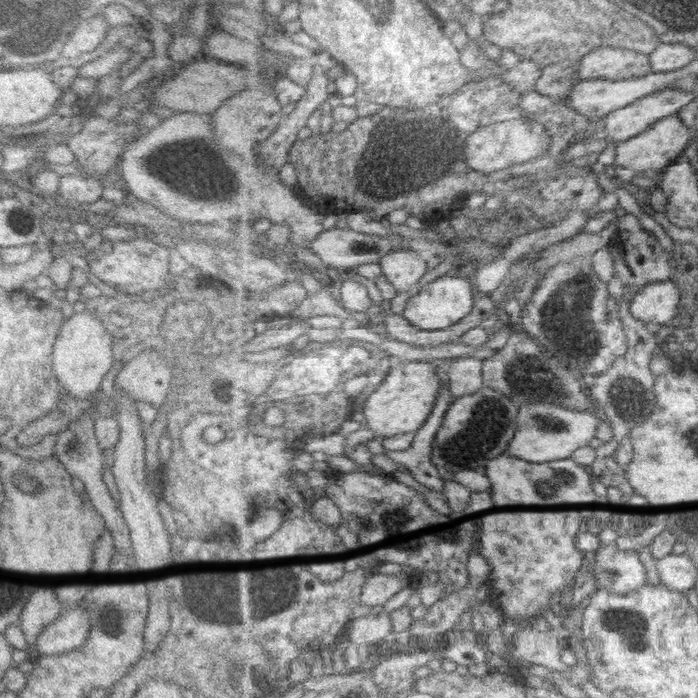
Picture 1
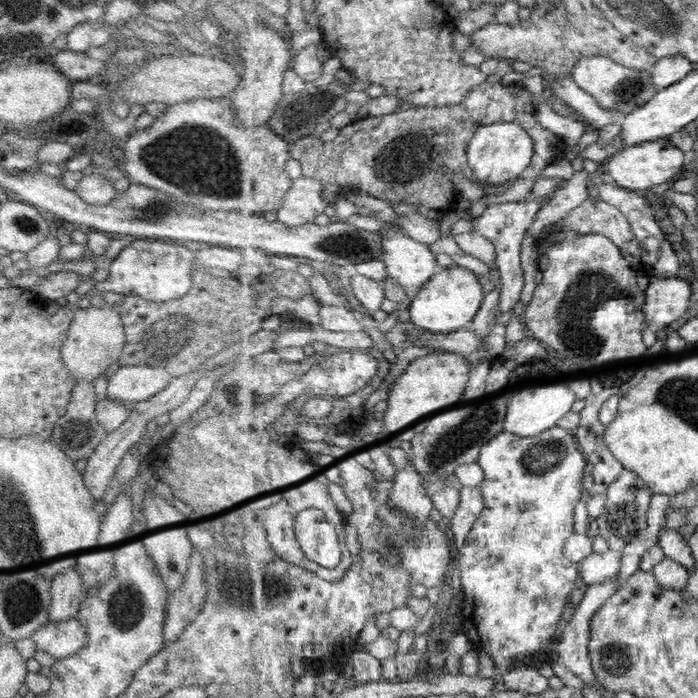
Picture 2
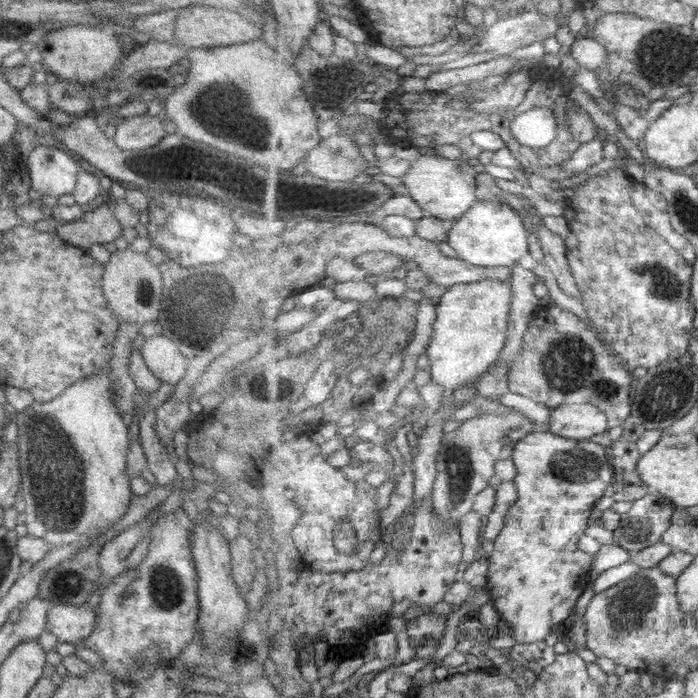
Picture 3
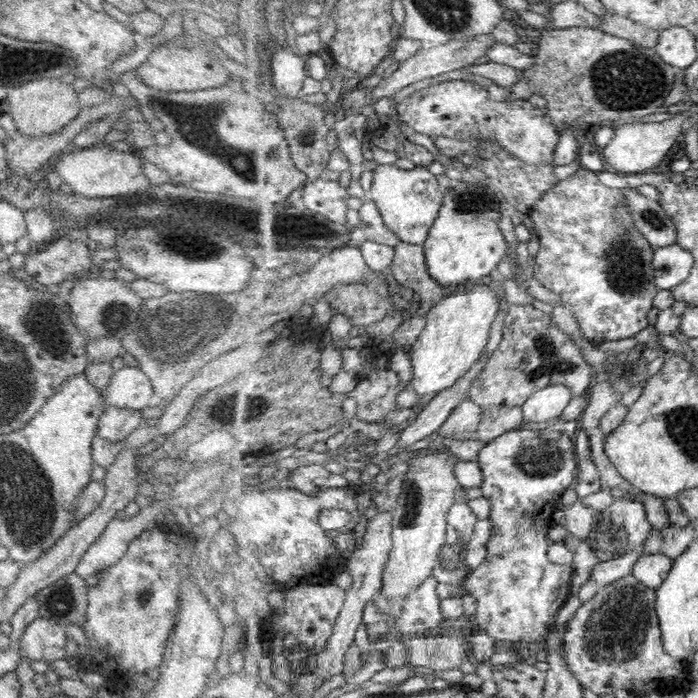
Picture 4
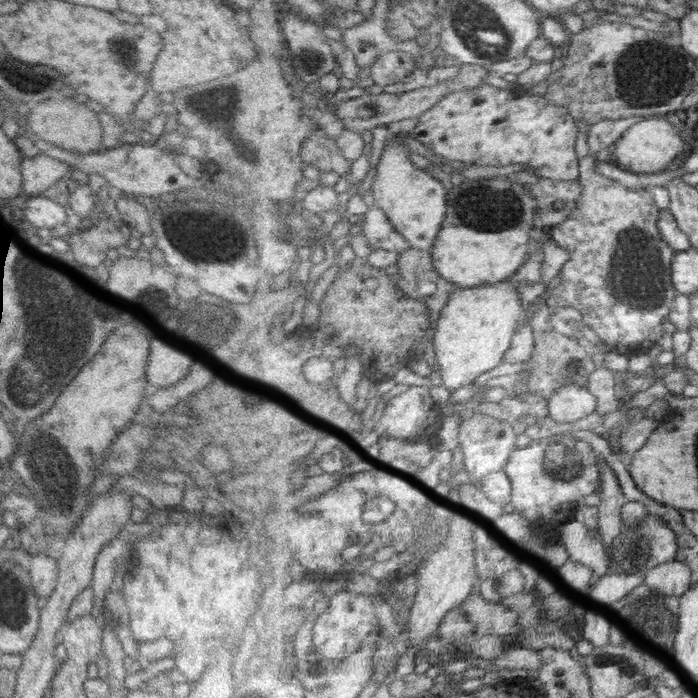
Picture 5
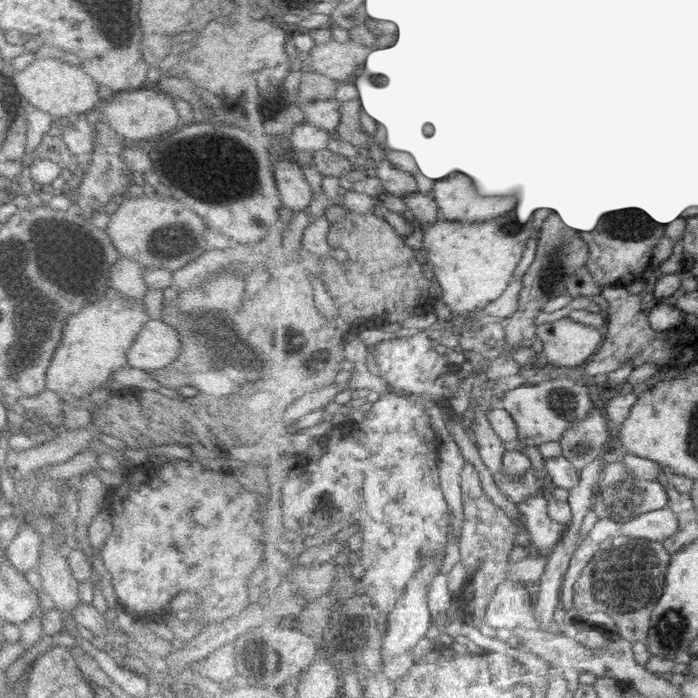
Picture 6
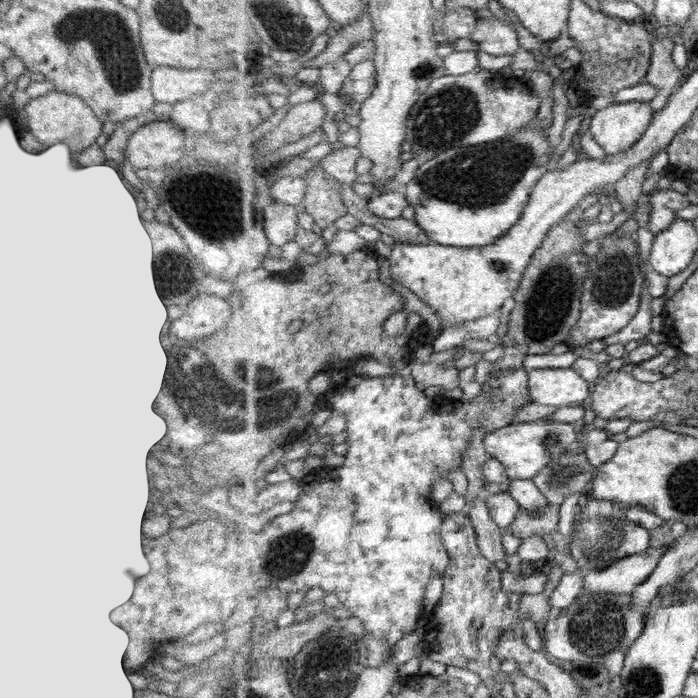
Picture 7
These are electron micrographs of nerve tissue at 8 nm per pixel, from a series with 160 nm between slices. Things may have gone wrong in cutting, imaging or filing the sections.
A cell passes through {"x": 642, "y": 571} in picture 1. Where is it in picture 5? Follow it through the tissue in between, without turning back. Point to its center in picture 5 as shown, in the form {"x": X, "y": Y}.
{"x": 576, "y": 538}

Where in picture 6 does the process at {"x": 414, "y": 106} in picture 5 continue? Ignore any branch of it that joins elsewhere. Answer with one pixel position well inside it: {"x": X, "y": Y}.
{"x": 334, "y": 60}

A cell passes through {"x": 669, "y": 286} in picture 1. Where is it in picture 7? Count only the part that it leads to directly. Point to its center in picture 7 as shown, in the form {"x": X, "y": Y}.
{"x": 672, "y": 252}

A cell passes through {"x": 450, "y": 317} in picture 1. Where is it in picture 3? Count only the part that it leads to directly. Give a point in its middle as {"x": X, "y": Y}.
{"x": 494, "y": 234}

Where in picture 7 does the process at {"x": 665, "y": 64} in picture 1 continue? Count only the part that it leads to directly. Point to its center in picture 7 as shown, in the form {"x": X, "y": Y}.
{"x": 672, "y": 7}

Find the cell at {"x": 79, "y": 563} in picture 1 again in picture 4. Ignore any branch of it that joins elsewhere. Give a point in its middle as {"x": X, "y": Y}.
{"x": 32, "y": 476}

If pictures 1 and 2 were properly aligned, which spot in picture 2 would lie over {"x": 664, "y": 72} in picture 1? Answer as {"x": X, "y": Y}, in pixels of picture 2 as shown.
{"x": 656, "y": 96}

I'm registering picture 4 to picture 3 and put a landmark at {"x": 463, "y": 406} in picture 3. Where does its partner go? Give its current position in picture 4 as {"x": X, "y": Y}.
{"x": 427, "y": 428}

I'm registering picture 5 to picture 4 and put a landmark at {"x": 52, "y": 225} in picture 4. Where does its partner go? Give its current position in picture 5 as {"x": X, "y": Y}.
{"x": 88, "y": 217}

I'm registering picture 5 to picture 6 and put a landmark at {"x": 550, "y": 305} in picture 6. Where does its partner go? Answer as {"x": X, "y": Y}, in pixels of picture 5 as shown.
{"x": 557, "y": 362}

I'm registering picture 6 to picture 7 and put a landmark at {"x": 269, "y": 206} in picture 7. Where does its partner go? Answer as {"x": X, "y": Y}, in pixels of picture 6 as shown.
{"x": 285, "y": 159}

